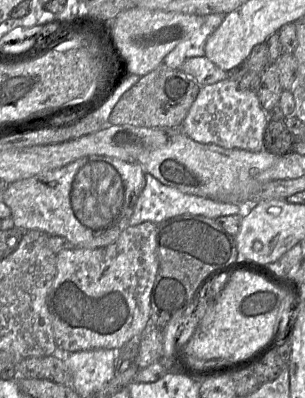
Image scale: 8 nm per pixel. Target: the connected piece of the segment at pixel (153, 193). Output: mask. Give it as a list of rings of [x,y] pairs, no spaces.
[[[145,172],[145,187],[136,201],[129,225],[137,225],[146,221],[158,225],[164,220],[182,214],[202,215],[212,219],[227,215],[240,215],[243,218],[252,205],[223,203],[209,198],[183,193],[178,189],[164,185],[150,173]]]

